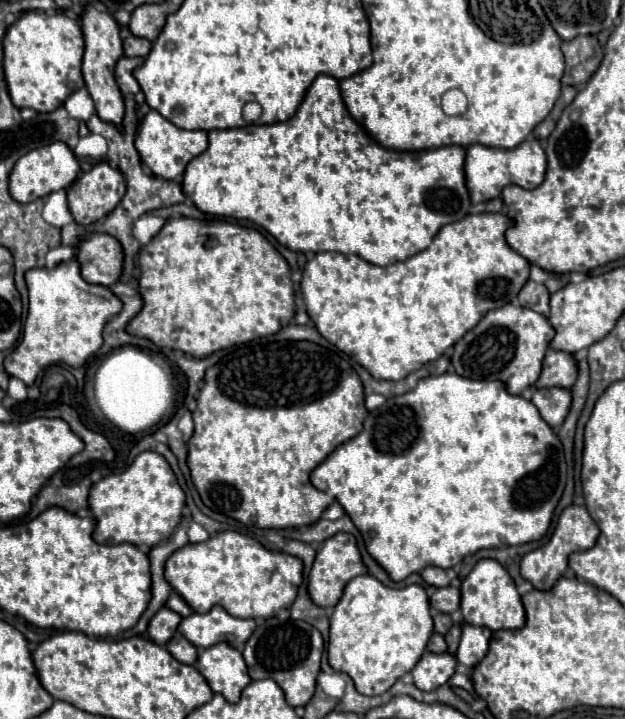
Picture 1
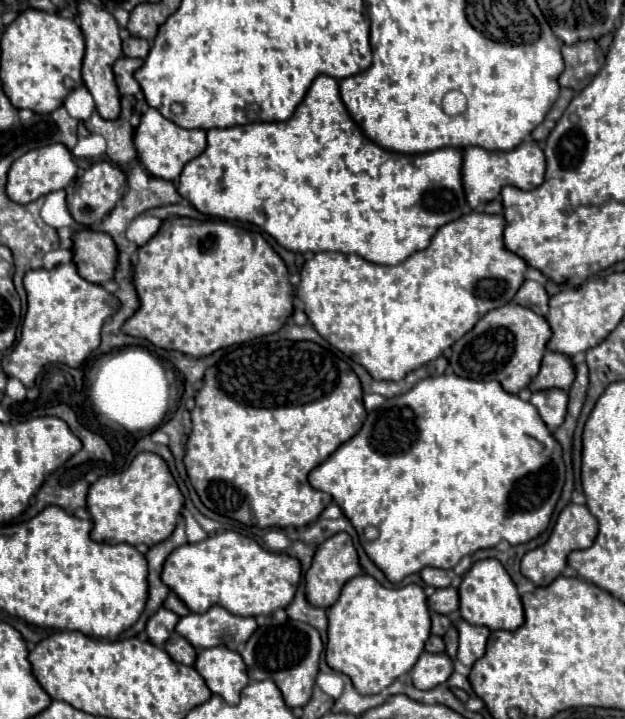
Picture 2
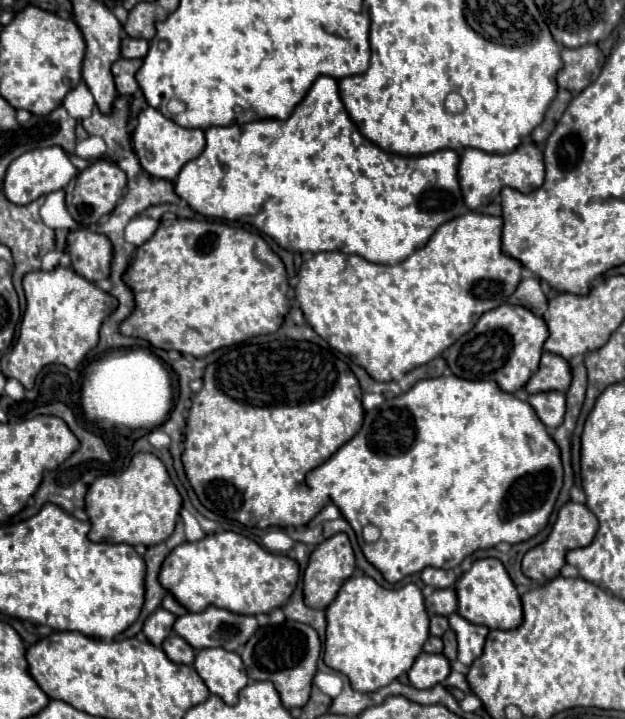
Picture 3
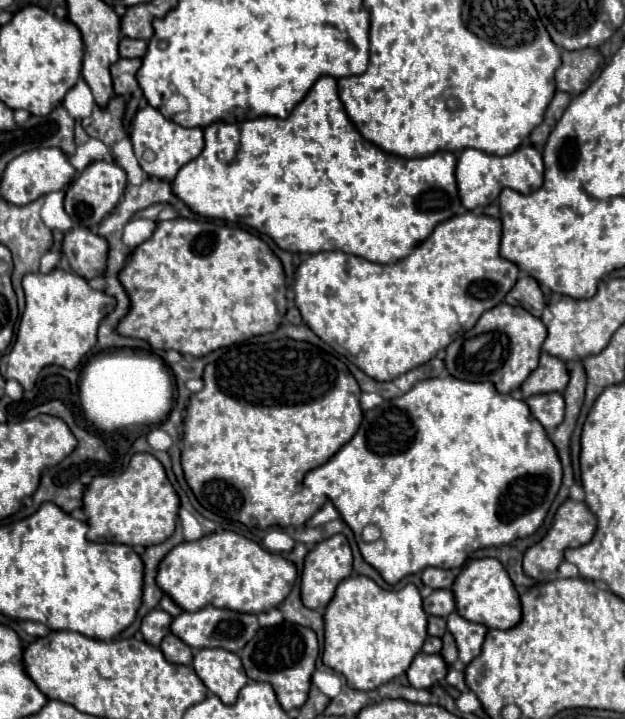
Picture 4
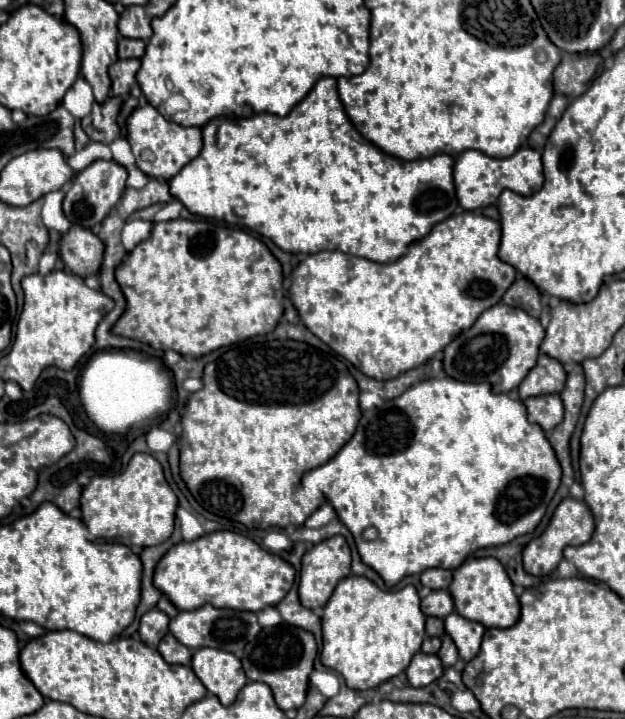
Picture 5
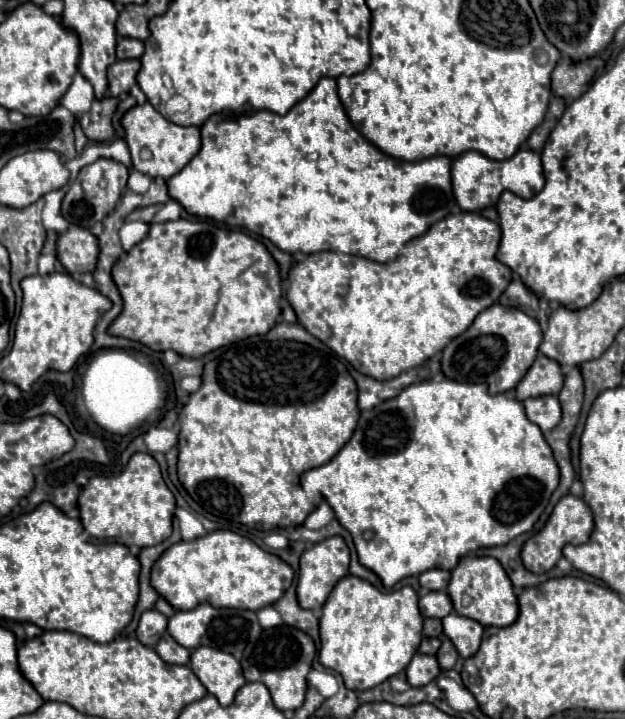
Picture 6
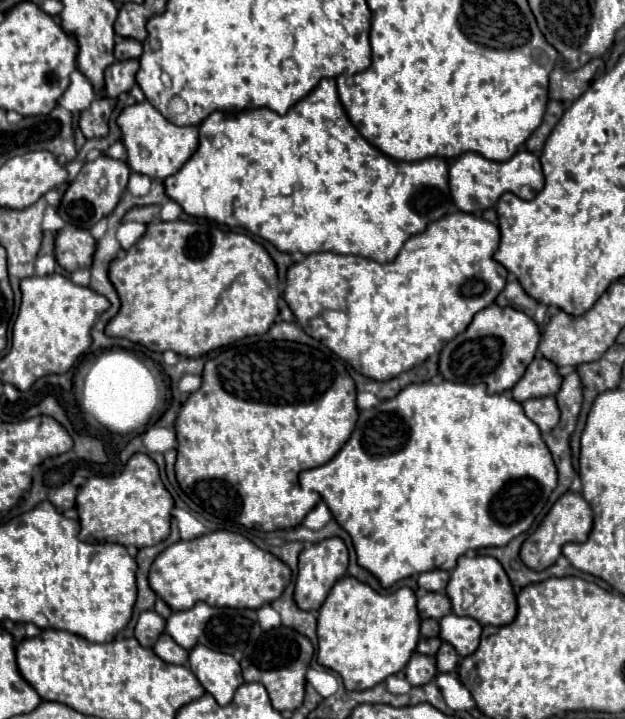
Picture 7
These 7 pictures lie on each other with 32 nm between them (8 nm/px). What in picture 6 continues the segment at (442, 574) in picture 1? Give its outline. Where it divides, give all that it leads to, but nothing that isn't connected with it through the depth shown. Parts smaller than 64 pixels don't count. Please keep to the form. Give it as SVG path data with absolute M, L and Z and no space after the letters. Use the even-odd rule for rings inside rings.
M434 568L434 570L426 570L426 572L420 574L420 586L430 588L430 590L446 590L448 582L450 582L448 570Z

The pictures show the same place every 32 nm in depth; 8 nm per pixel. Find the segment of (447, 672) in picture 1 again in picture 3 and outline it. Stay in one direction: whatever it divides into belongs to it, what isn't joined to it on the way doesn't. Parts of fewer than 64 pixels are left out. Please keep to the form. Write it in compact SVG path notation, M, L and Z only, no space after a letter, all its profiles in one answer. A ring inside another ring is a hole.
M422 652L414 666L410 668L408 672L408 678L412 682L414 688L420 688L420 690L426 690L426 688L432 688L440 682L444 682L450 674L450 660L444 656L444 654L428 654L428 652Z

